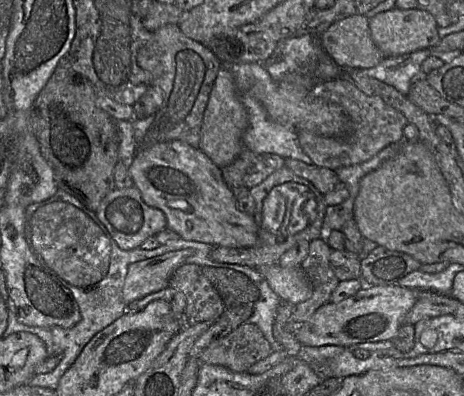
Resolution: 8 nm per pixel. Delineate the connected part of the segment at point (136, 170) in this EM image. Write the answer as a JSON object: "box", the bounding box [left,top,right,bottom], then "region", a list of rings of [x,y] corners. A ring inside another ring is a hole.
{"box":[128,140,258,248],"region":[[[179,140],[139,148],[128,166],[128,171],[143,201],[161,210],[165,214],[168,228],[177,232],[182,239],[202,242],[214,247],[245,248],[256,245],[258,227],[254,216],[238,209],[235,191],[224,181],[222,169],[213,163],[200,148],[192,147]]]}

